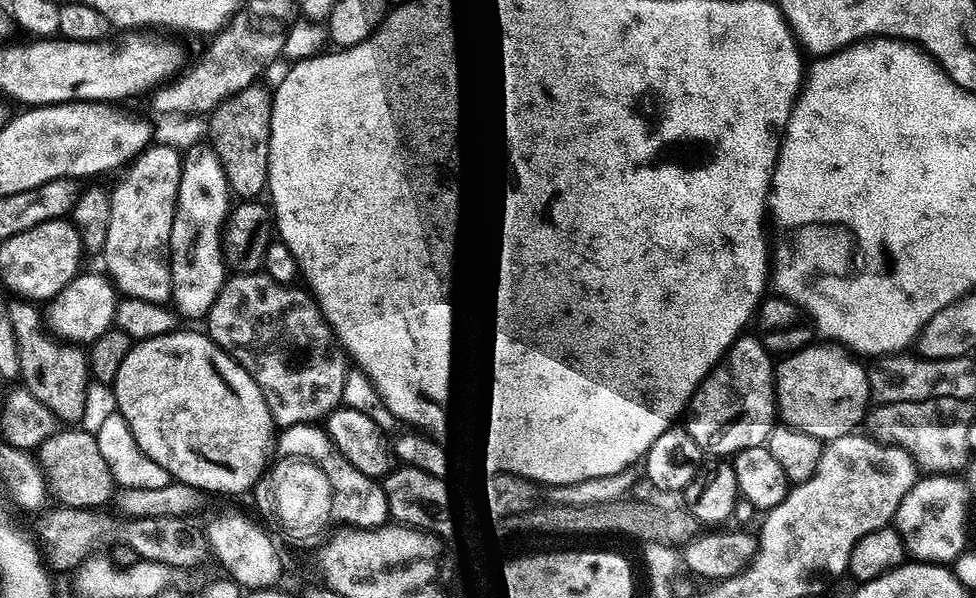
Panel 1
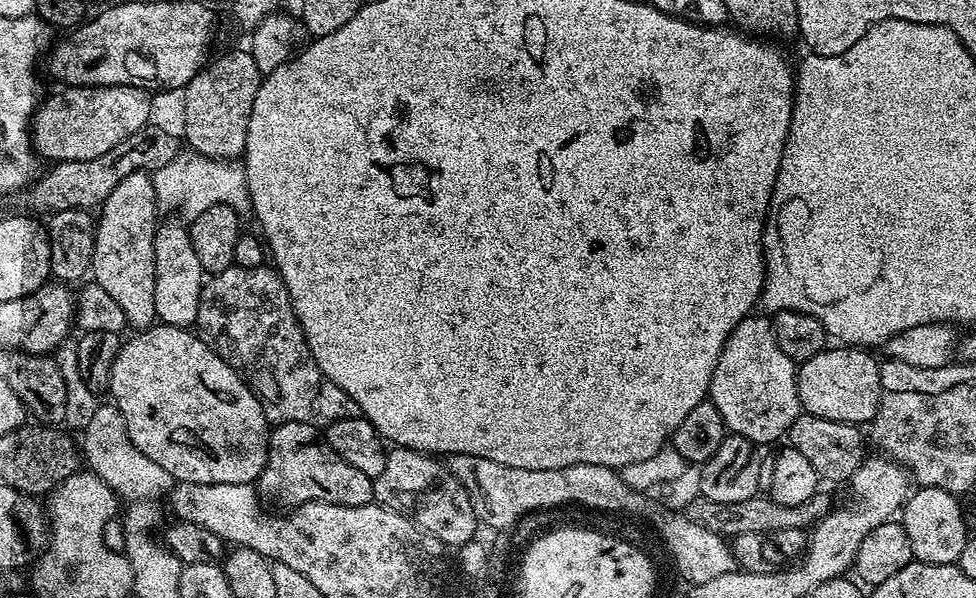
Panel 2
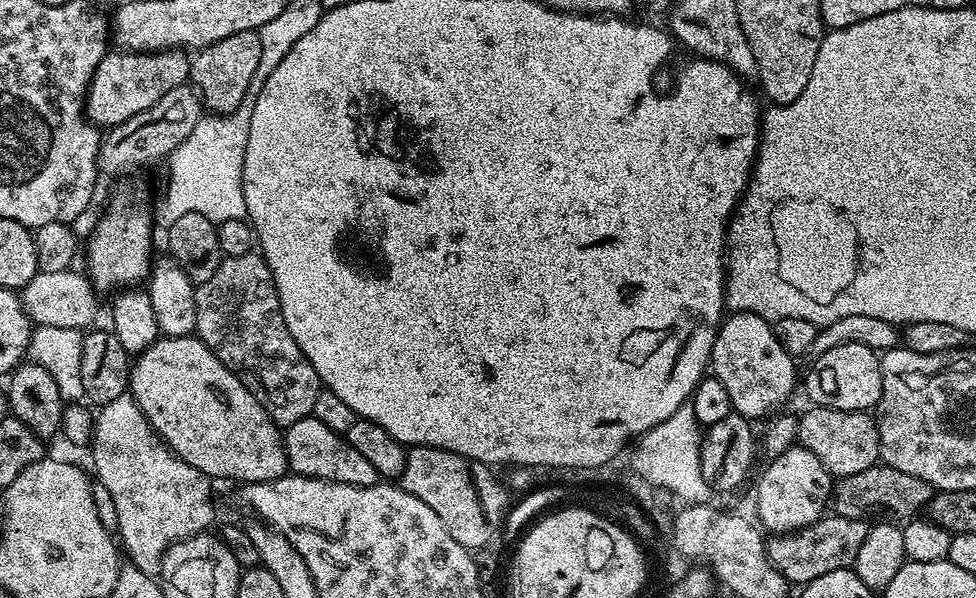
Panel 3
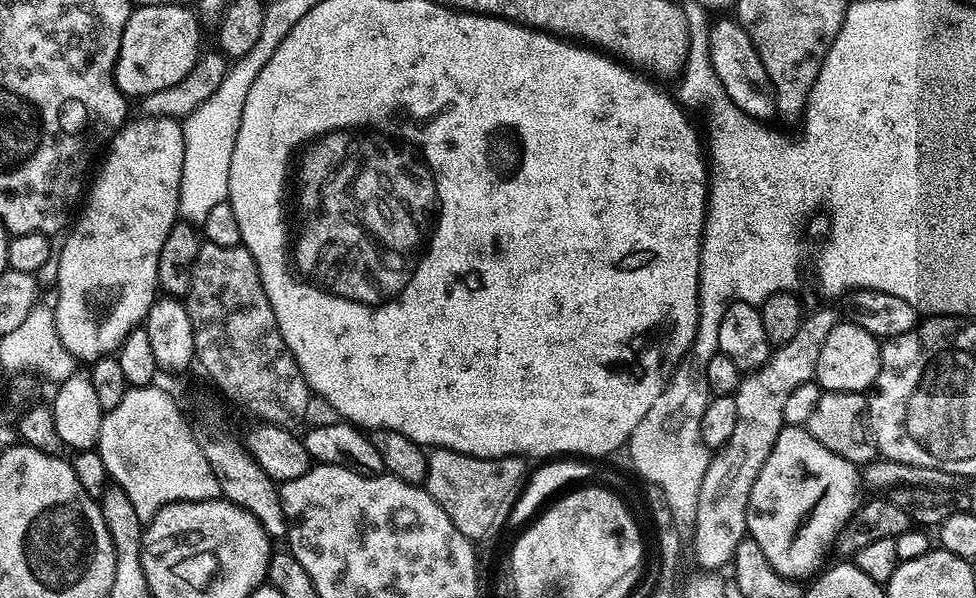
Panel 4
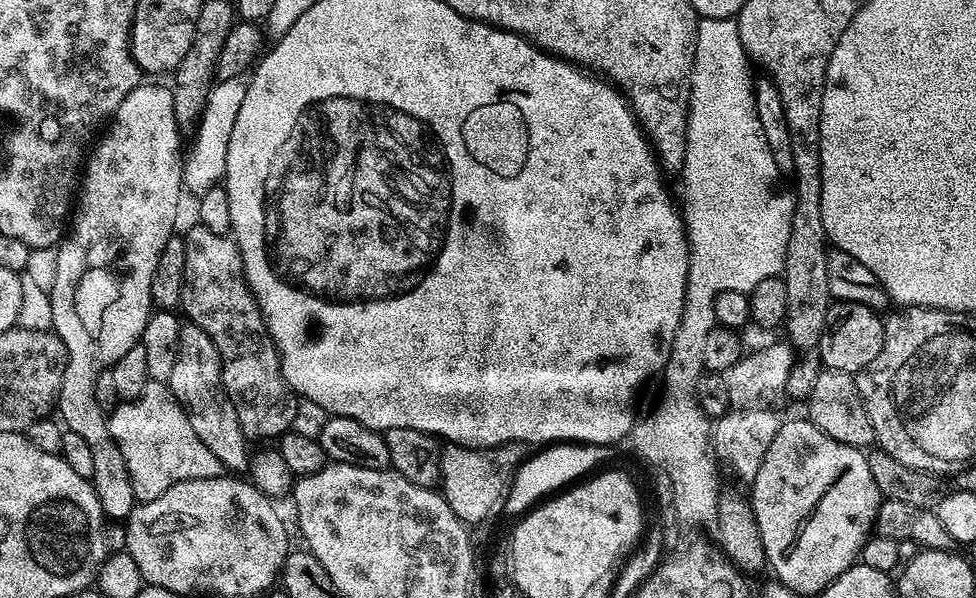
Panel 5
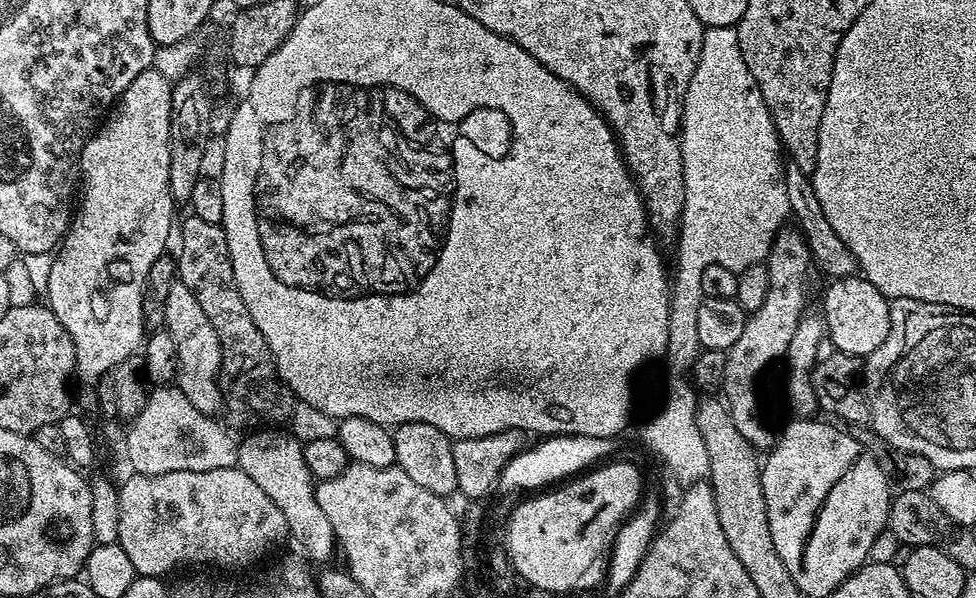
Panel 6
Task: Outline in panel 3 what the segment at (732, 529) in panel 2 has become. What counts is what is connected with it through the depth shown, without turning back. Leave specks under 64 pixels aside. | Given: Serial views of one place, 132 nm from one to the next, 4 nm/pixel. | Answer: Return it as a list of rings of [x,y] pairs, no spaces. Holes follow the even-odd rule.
[[[877,464],[868,470],[862,470],[859,474],[841,477],[834,485],[830,504],[833,513],[848,518],[869,519],[880,512],[892,512],[894,514],[913,515],[918,509],[925,509],[936,493],[928,482],[905,474],[900,470],[894,470],[885,464]]]

